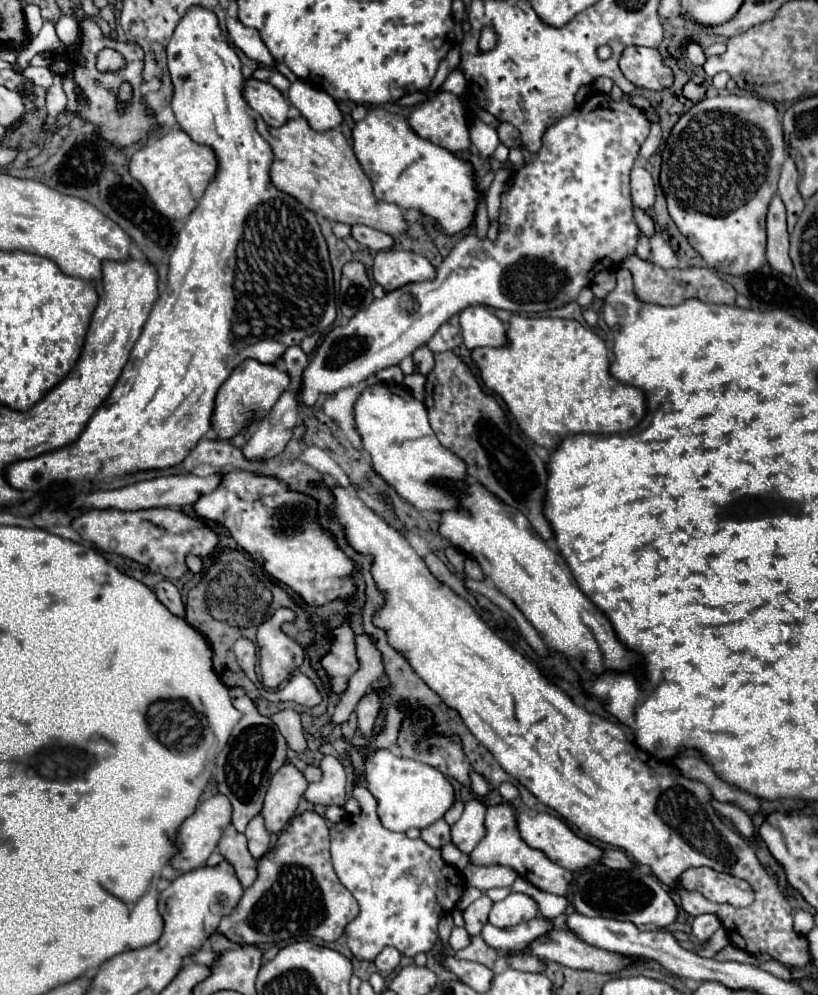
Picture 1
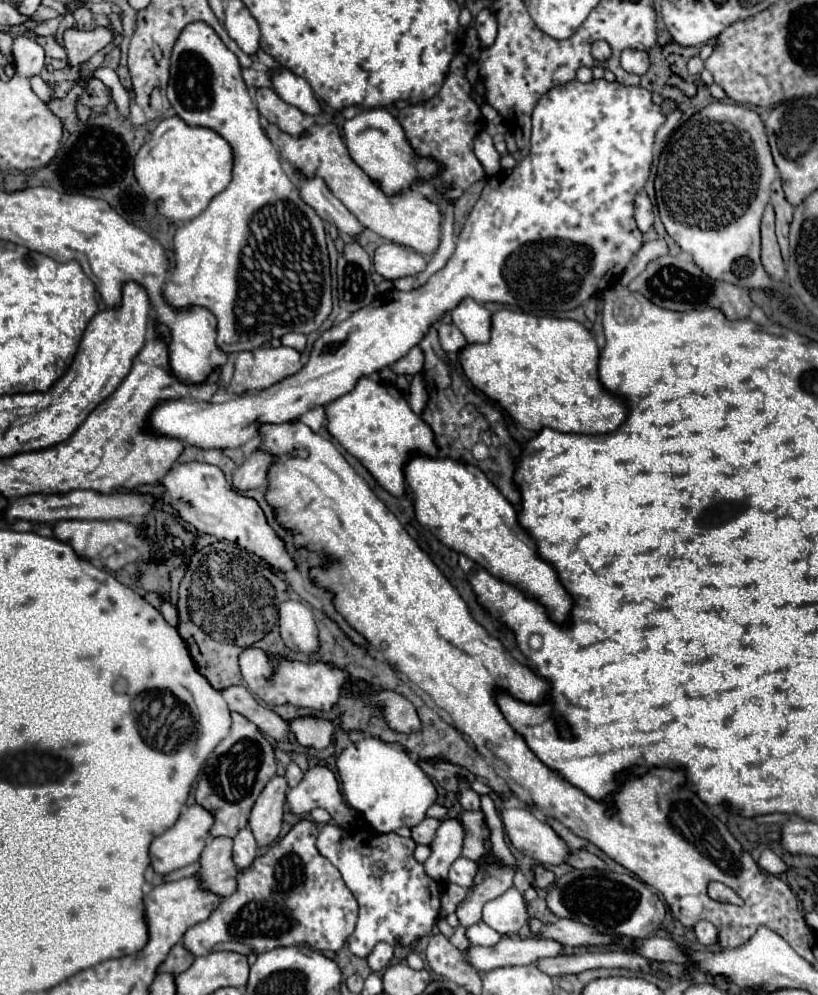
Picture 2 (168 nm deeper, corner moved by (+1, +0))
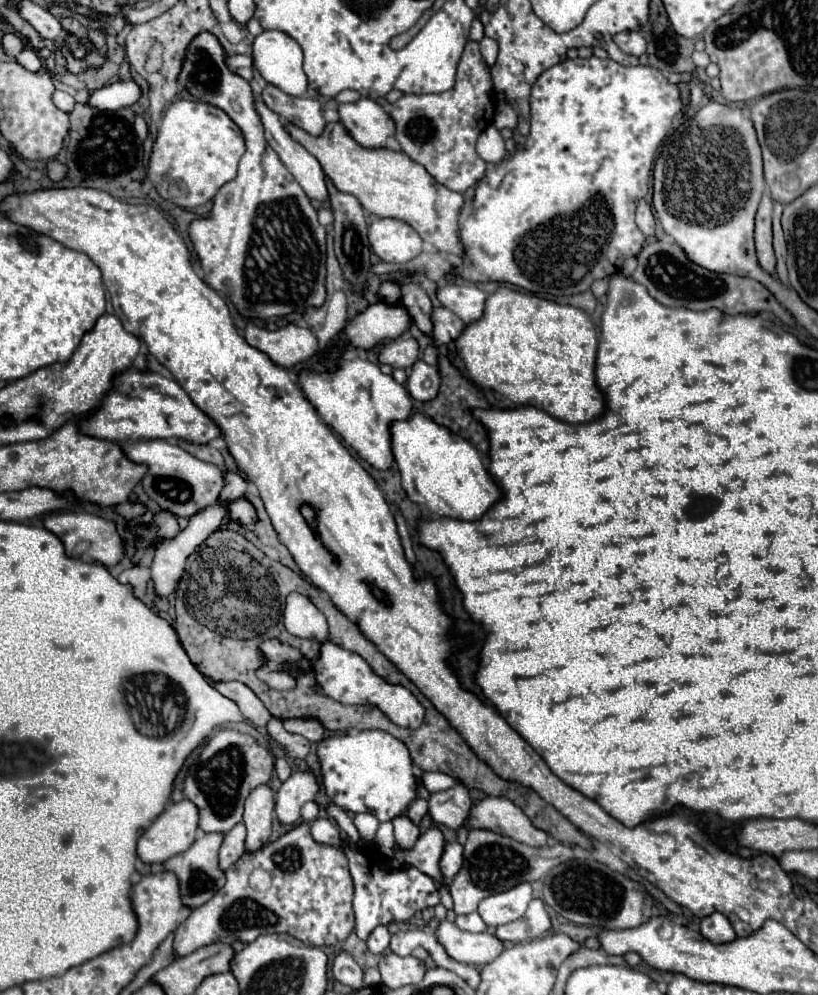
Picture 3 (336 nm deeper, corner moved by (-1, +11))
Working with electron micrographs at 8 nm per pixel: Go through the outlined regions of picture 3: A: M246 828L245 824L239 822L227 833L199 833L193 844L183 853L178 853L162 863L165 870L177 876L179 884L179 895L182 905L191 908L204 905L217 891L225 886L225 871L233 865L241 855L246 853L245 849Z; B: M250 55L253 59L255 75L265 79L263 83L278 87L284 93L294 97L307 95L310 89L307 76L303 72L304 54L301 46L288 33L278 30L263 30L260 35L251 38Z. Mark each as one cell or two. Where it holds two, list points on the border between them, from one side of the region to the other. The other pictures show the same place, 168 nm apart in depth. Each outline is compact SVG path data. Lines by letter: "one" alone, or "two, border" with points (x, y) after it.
A: two, border (224, 834), (217, 856), (217, 864), (224, 872)
B: one

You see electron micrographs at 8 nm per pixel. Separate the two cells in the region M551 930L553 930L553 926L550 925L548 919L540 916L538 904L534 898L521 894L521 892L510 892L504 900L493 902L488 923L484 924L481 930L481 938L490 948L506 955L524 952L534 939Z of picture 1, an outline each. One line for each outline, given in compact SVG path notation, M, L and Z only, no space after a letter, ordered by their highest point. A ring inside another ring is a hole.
M510 892L504 900L493 902L488 923L496 928L509 928L537 916L540 916L540 913L534 898L521 892Z
M537 916L516 927L496 928L486 923L481 930L481 938L490 948L499 951L502 955L521 953L525 951L528 944L553 930L548 919Z

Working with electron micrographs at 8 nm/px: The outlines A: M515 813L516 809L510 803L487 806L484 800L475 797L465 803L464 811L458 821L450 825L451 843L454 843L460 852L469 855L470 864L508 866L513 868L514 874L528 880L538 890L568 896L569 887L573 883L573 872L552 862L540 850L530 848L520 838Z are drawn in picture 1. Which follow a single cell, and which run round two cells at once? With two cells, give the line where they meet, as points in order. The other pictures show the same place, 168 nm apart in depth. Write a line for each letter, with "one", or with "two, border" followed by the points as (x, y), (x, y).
A: two, border (487, 806), (483, 818), (483, 835), (469, 852), (469, 855)

